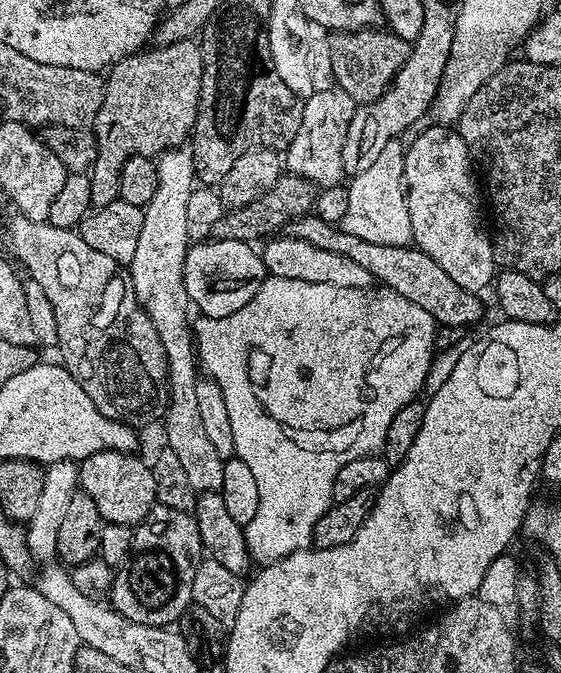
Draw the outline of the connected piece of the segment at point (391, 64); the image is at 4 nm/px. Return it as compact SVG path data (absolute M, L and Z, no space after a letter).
M375 27L360 32L338 32L329 39L330 66L335 87L346 90L357 106L369 104L380 97L392 85L392 80L402 70L408 57L410 44L392 32Z

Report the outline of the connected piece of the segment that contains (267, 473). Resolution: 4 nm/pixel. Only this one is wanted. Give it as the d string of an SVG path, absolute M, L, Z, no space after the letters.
M269 276L262 282L258 294L242 306L234 314L226 318L210 318L205 316L197 319L194 324L194 343L198 353L198 364L206 371L207 379L218 382L222 394L226 394L226 411L230 413L230 426L234 429L235 459L246 462L258 482L258 511L250 523L244 525L244 537L248 553L257 565L273 564L295 552L305 551L312 544L314 526L322 514L332 507L334 501L335 478L348 462L363 456L379 453L384 446L386 429L394 419L394 414L402 410L411 400L417 399L425 391L427 372L434 357L436 319L422 306L414 306L402 294L391 292L383 286L366 288L343 288L342 286L322 286L318 282L298 282L294 278L278 278Z

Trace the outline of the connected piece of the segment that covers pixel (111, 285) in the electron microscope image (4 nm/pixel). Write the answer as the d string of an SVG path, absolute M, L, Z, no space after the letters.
M12 210L8 216L8 240L12 243L11 255L22 265L30 280L38 282L50 298L56 325L54 340L60 343L60 356L64 369L86 390L86 398L98 406L106 418L123 424L141 426L151 420L159 421L168 411L168 363L154 330L154 322L140 308L134 294L132 277L125 265L116 264L114 258L94 250L81 238L79 231L59 228L47 220L34 222L21 212Z

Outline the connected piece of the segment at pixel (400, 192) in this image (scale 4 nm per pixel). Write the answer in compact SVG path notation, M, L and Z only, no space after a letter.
M397 138L386 142L386 147L378 153L377 160L367 170L355 173L351 177L352 184L347 185L350 207L346 209L346 218L342 218L339 222L339 227L344 228L346 234L354 234L354 238L362 238L366 242L379 242L382 246L409 246L413 243L408 197L404 190L405 151L403 139Z

